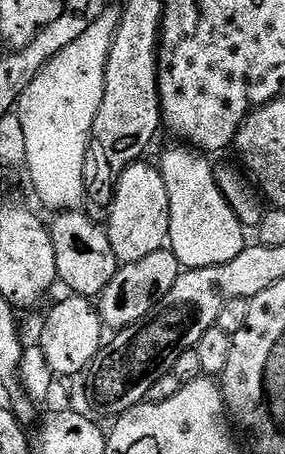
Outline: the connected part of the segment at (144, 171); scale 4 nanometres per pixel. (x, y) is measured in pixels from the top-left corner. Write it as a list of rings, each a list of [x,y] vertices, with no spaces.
[[[132,161],[118,172],[119,180],[115,183],[115,196],[111,199],[111,208],[108,209],[108,219],[105,220],[105,228],[108,233],[109,245],[117,259],[123,263],[132,263],[141,257],[149,257],[149,253],[157,253],[168,246],[171,233],[171,206],[169,205],[169,193],[165,189],[165,181],[158,168],[151,167],[144,161]]]

